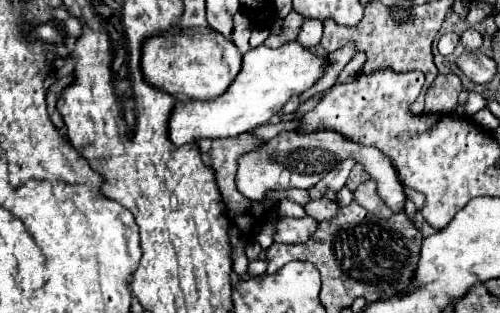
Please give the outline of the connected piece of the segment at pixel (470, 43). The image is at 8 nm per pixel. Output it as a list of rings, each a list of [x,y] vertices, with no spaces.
[[[465,30],[465,32],[461,34],[461,44],[463,44],[465,50],[475,52],[475,50],[481,48],[481,42],[483,42],[483,36],[481,36],[477,30]]]

